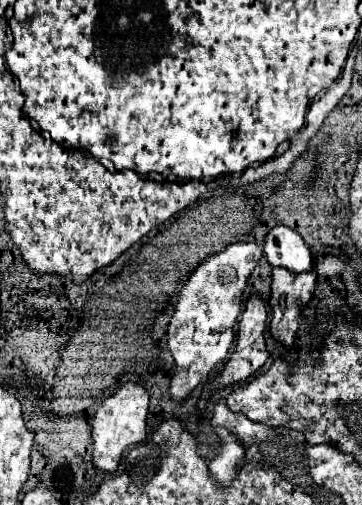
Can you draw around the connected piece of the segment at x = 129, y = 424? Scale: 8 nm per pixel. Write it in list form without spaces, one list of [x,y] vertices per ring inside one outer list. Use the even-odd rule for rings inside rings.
[[[139,384],[119,386],[117,392],[103,400],[91,426],[93,426],[93,466],[99,472],[115,472],[125,448],[141,444],[147,438],[147,408],[149,396]]]

